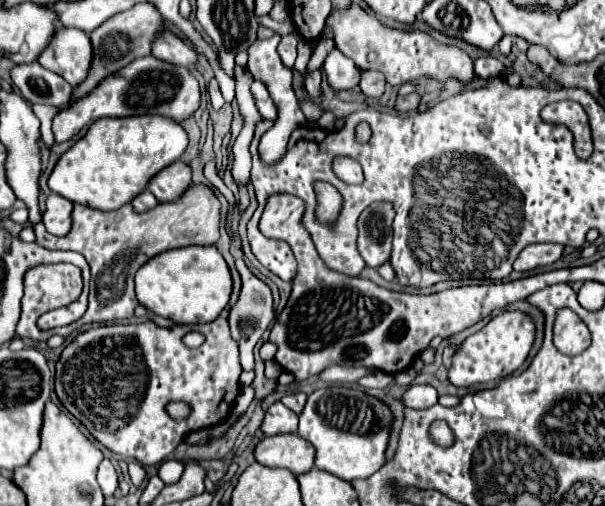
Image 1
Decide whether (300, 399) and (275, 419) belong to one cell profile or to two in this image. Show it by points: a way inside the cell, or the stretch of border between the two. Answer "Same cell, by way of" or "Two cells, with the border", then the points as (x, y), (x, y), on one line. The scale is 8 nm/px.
Two cells, with the border (281, 401), (282, 404), (284, 404), (284, 406), (287, 406), (290, 410), (293, 410), (294, 412), (296, 412), (296, 414), (299, 415)

